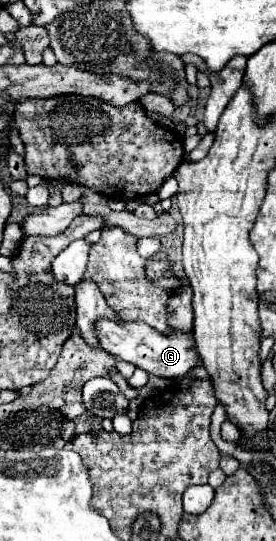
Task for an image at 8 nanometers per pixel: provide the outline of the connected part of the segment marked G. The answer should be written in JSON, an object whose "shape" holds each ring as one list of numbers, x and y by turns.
{"shape":[[100,319,100,323,96,323,96,337,100,339,100,347,104,351,156,377,164,377,164,379,182,377,198,363,198,353,194,347,192,333,184,333,180,329,172,329,170,333,160,333,154,327,148,327,146,323,140,321,112,323,112,319]]}

